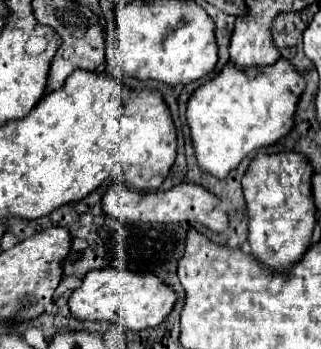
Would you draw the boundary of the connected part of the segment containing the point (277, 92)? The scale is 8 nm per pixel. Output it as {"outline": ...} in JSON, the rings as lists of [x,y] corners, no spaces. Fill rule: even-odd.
{"outline":[[[280,58],[274,66],[266,66],[266,68],[258,66],[258,70],[244,70],[244,72],[234,70],[234,66],[226,64],[226,68],[216,78],[200,86],[188,100],[186,122],[190,128],[190,138],[198,166],[218,180],[228,178],[228,174],[234,168],[238,168],[238,164],[250,152],[272,146],[290,132],[300,94],[302,94],[302,74],[298,74],[292,66],[288,66],[284,58]]]}

